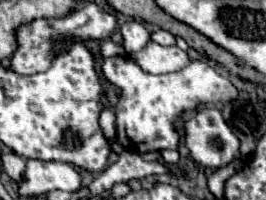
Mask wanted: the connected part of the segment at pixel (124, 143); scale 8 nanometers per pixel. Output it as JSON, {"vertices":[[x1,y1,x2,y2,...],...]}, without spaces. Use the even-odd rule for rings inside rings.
{"vertices":[[128,54,104,58,100,72,106,82,120,88,120,102,114,108,116,112,116,130,118,144,130,152,144,154,154,150,178,148,180,134,174,128,182,112,194,110,204,104,230,102,238,96,238,90,232,82,220,76,210,64,194,60,186,68,170,74,148,74,144,72]]}

